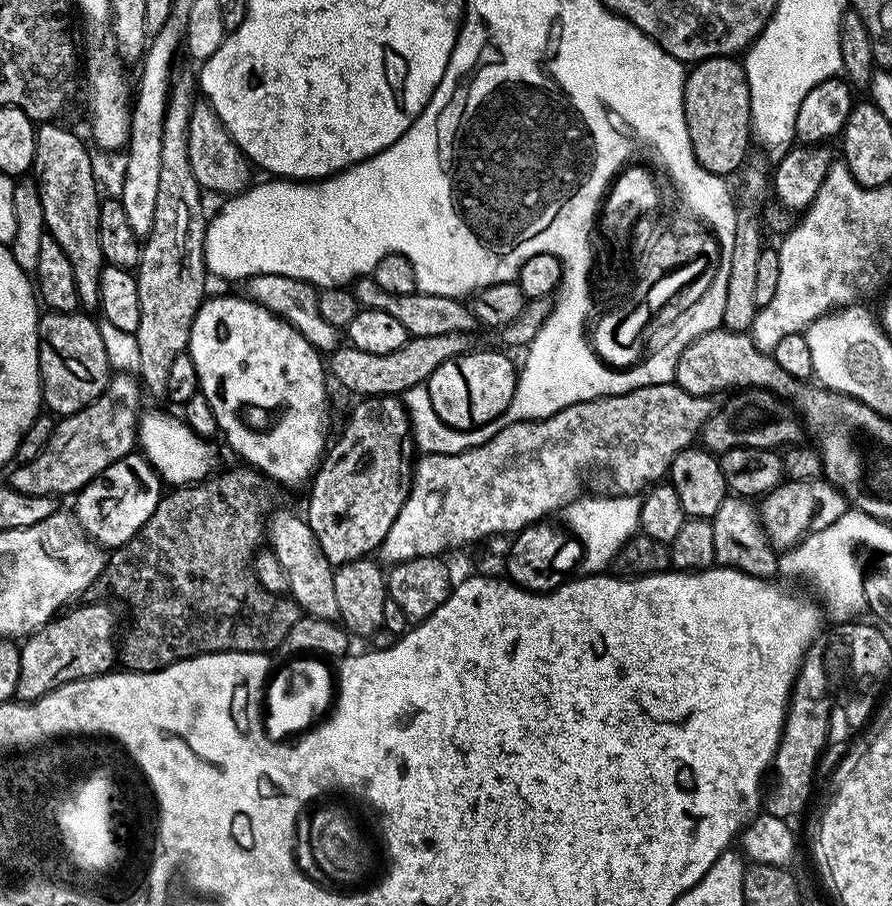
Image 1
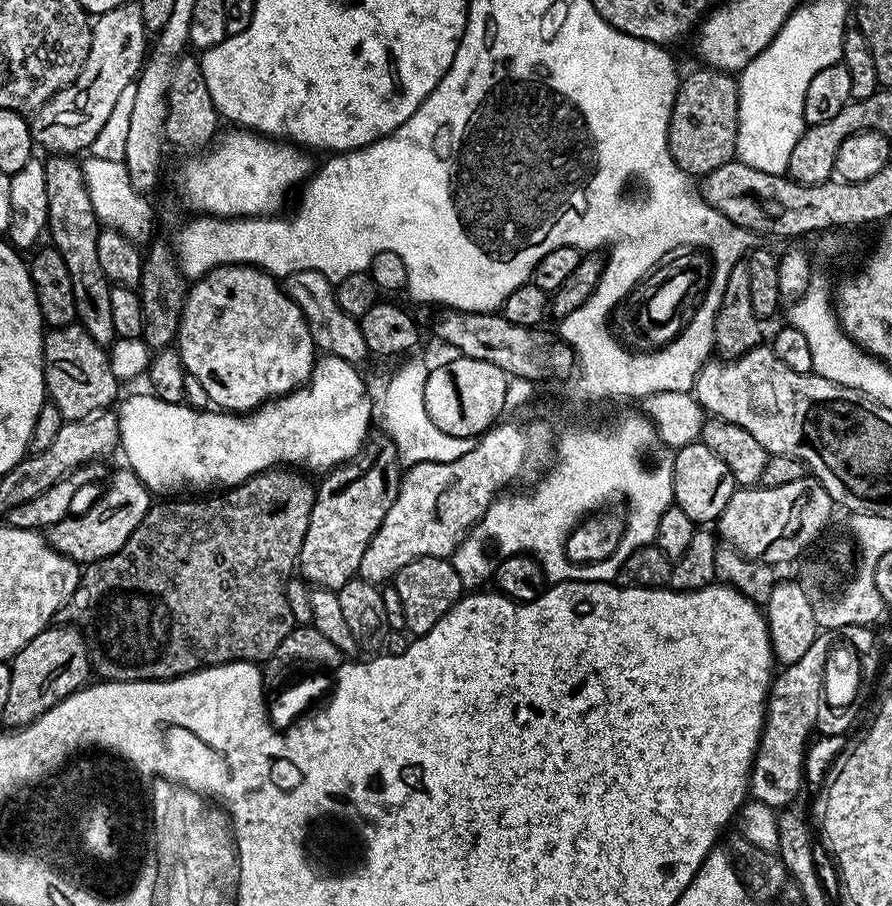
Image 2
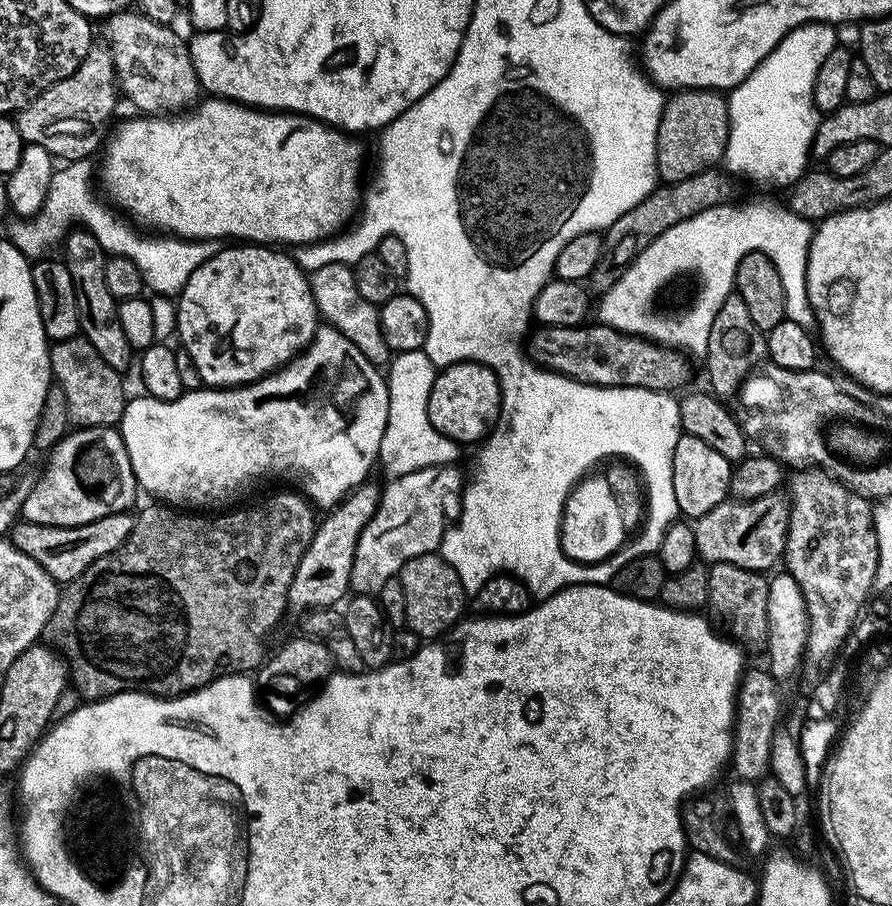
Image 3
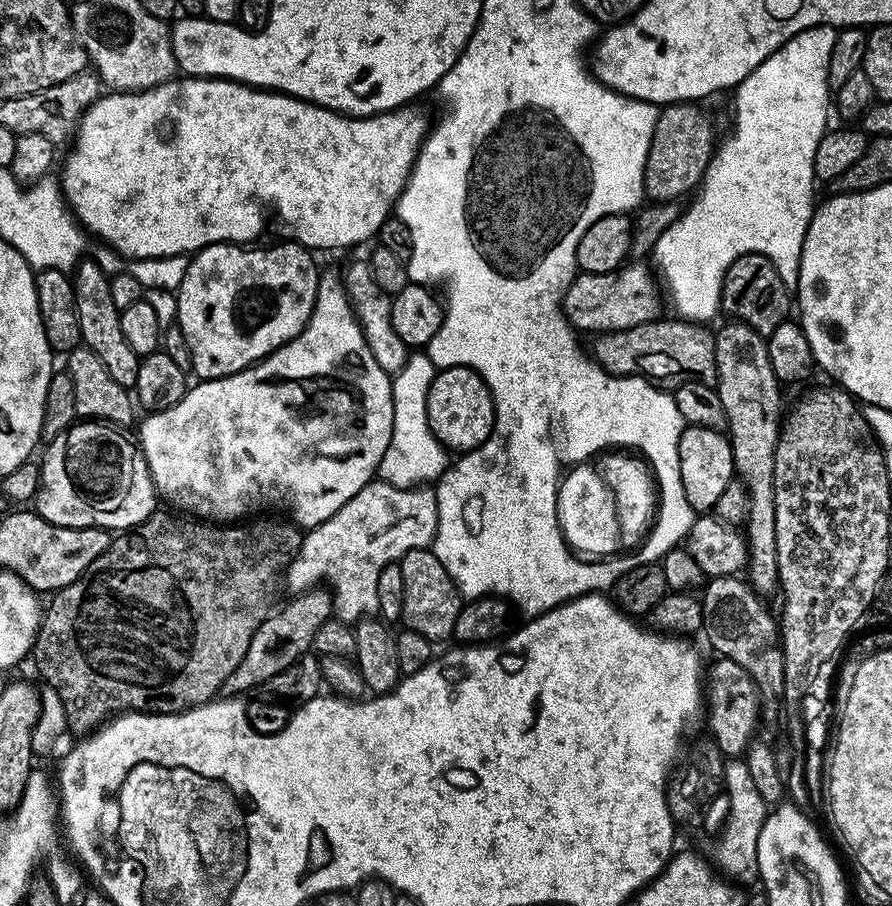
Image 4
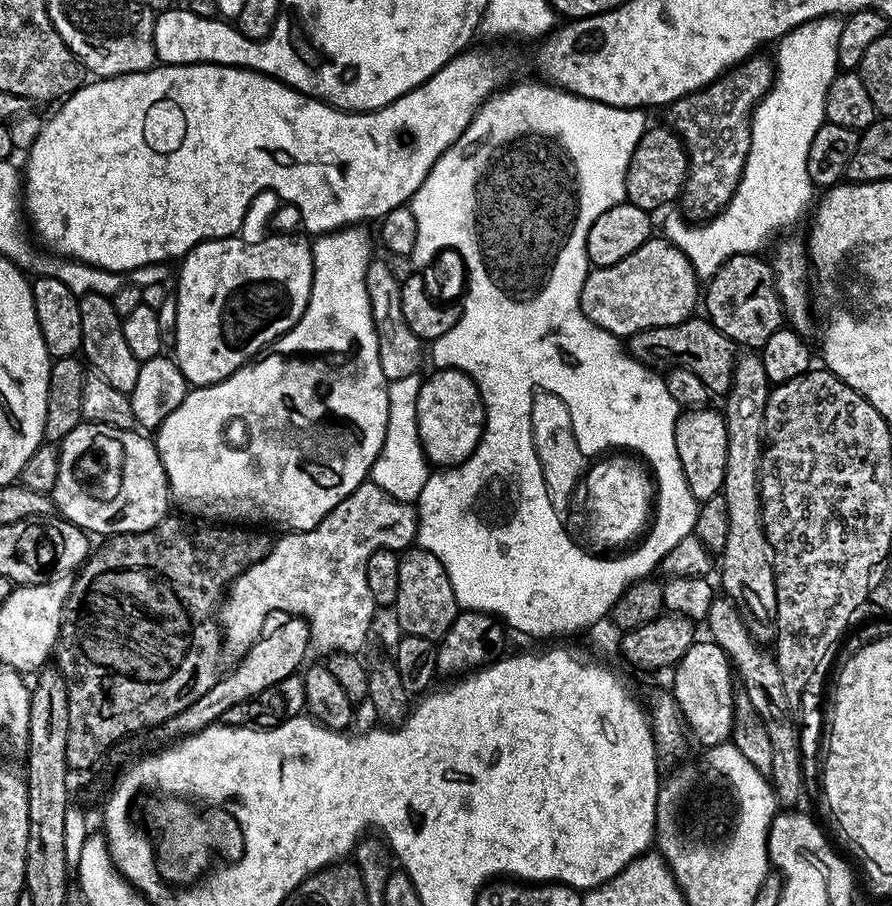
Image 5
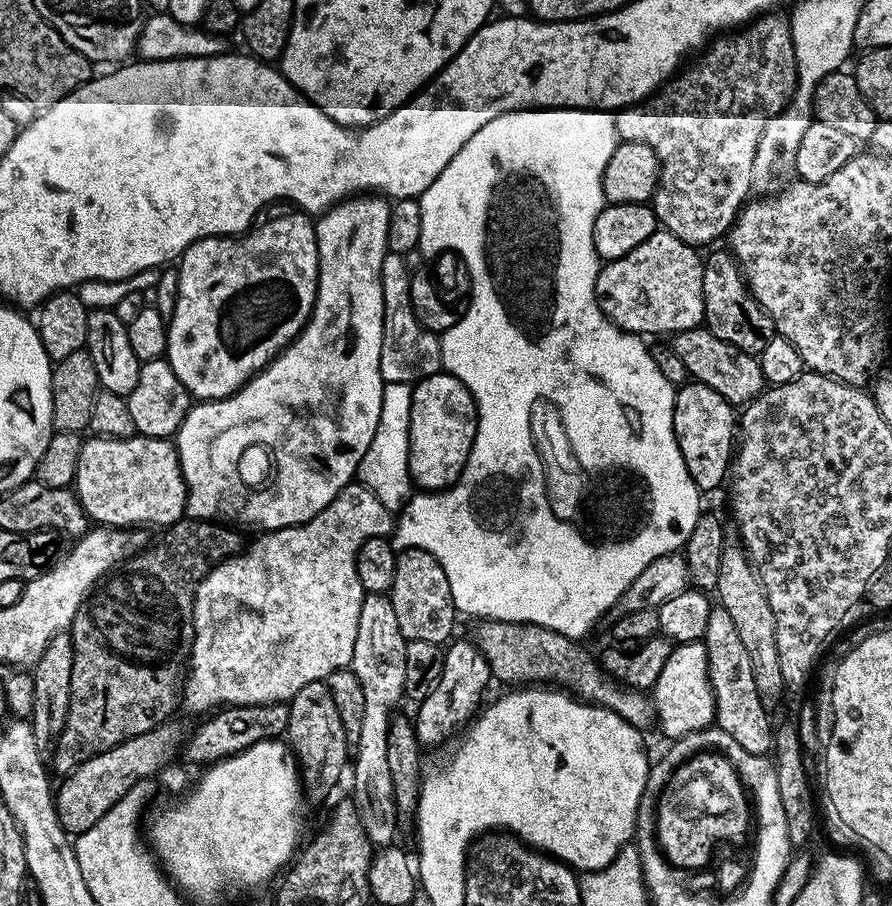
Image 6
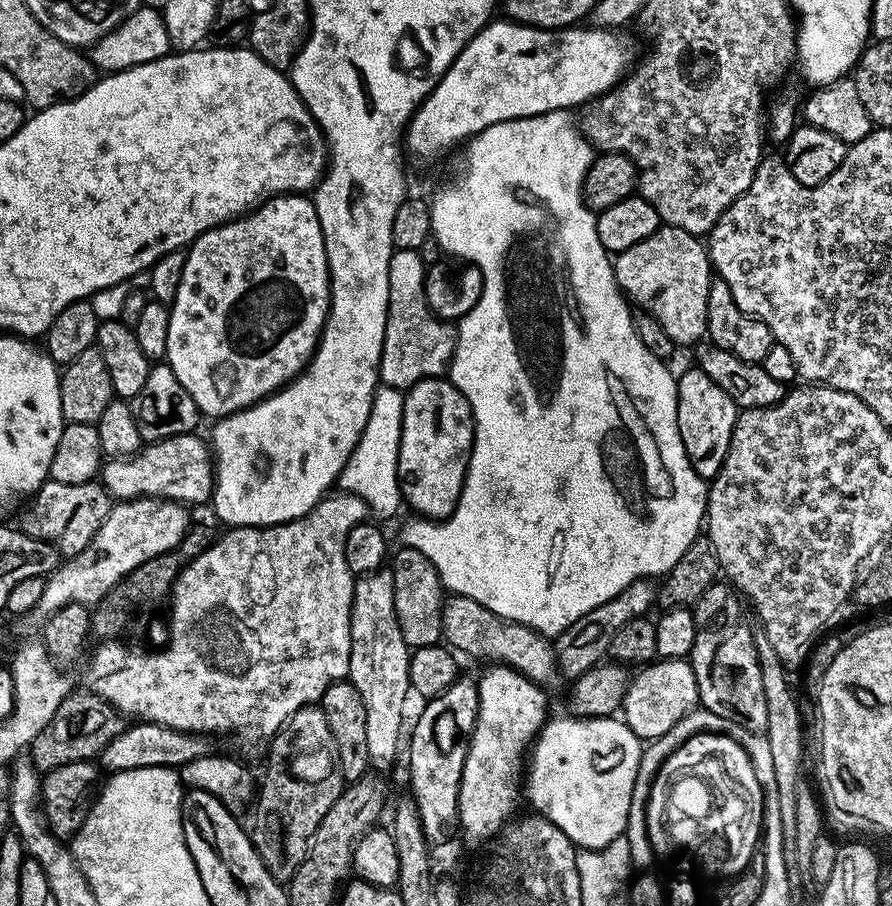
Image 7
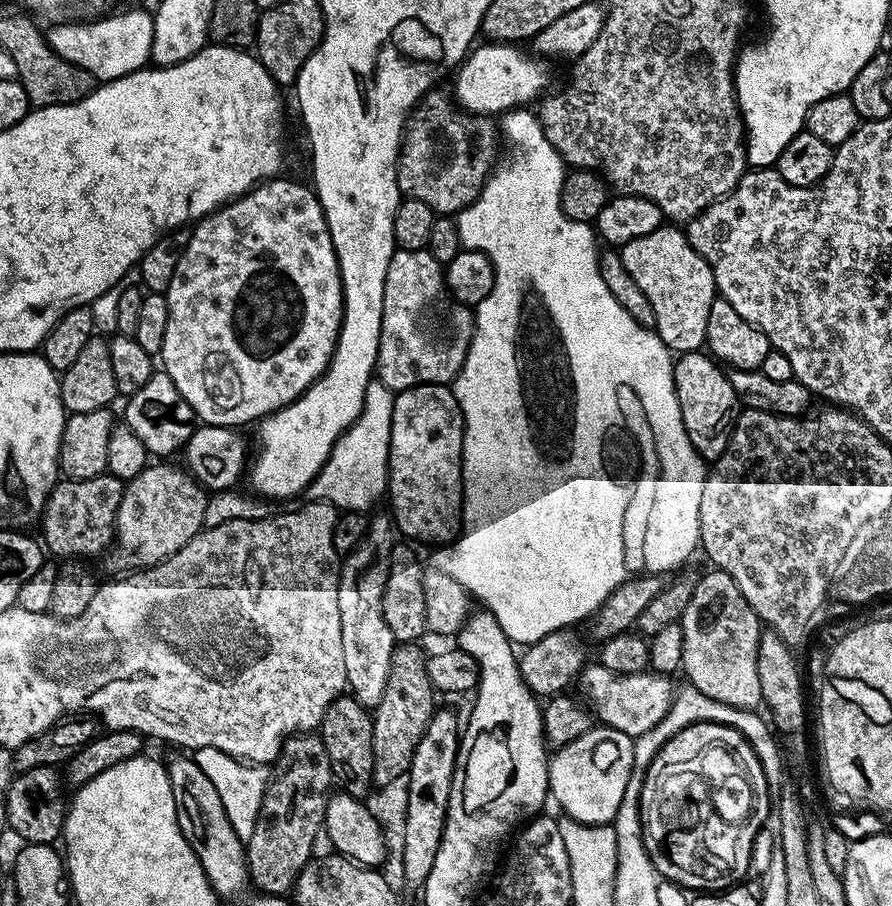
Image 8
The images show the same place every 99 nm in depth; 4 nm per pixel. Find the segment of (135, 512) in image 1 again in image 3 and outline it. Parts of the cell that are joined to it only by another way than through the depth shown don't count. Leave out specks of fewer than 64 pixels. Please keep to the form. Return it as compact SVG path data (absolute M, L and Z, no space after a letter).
M128 512L110 514L89 524L69 528L42 526L21 519L13 524L10 539L14 546L18 546L18 550L22 550L22 554L30 554L30 558L34 558L34 562L38 562L38 566L42 566L46 574L50 574L58 582L67 582L77 580L89 566L98 562L98 558L118 550L118 546L126 542L133 523L133 517Z

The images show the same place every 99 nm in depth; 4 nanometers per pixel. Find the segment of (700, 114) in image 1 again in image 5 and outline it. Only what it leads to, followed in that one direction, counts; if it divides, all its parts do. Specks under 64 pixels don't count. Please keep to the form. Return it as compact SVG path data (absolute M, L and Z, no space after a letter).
M649 127L645 130L626 170L627 203L638 206L649 214L655 213L655 208L670 203L676 195L677 199L684 191L684 179L688 177L688 150L671 127L663 127Z

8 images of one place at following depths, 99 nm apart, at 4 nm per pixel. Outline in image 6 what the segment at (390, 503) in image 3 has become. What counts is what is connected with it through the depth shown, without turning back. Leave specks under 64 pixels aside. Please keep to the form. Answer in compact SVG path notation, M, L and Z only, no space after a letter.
M353 482L342 489L341 492L330 502L330 506L326 506L320 513L314 518L310 518L306 522L301 524L295 524L289 528L273 528L265 531L256 541L249 543L247 547L243 549L239 554L230 556L226 560L220 561L219 564L213 564L209 568L208 572L200 579L200 583L196 586L196 601L194 602L194 622L192 625L195 628L195 638L192 639L191 654L189 656L188 671L185 677L185 682L182 686L182 706L188 711L194 712L198 715L209 713L214 709L227 706L232 707L234 705L260 705L260 704L279 704L281 702L291 701L294 694L298 694L298 690L302 690L302 686L306 686L306 682L318 682L319 680L327 681L328 675L336 668L349 667L354 658L354 638L358 638L358 618L362 618L362 602L366 595L362 582L358 582L358 570L356 569L356 559L358 558L358 550L362 546L364 540L369 540L375 536L391 537L392 529L394 527L394 514L390 510L386 510L386 506L382 506L382 502L378 502L378 498L374 498L372 491L367 488L365 484L359 482Z

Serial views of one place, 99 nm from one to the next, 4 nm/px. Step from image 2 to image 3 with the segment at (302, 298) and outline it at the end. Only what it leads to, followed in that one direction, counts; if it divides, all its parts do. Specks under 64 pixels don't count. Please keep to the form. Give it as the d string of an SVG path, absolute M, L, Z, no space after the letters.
M330 262L321 268L313 268L310 272L312 297L316 303L319 319L329 328L337 328L342 335L350 338L370 363L384 366L389 363L390 353L386 346L386 338L382 338L380 325L380 309L375 304L366 302L362 294L358 294L358 284L354 282L352 268L347 264Z

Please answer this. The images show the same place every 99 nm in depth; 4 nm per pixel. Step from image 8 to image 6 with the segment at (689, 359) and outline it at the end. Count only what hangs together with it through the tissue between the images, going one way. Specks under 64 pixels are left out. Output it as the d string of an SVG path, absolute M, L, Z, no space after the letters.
M689 382L675 389L674 402L674 438L678 442L678 450L682 450L682 462L686 462L686 470L690 470L690 478L696 483L701 493L712 492L720 483L730 476L730 465L734 455L734 445L738 440L738 416L734 405L726 402L718 390L710 390L710 386Z

